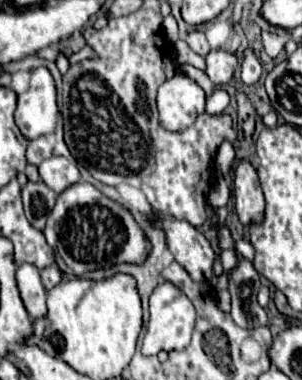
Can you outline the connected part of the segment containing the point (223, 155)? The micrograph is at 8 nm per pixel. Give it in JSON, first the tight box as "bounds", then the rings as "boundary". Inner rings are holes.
{"bounds":[216,141,235,175],"boundary":[[[224,141],[216,154],[216,159],[218,159],[216,163],[223,175],[227,174],[231,169],[235,157],[235,150],[232,144],[228,141]]]}

